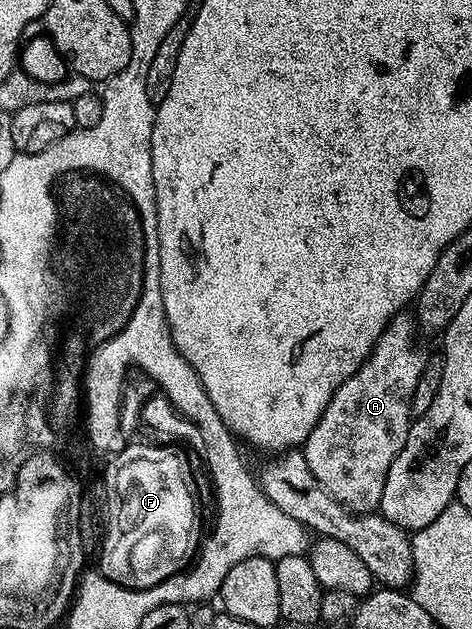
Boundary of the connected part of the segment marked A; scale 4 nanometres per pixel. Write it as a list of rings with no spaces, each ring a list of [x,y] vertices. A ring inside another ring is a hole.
[[[410,313],[395,315],[385,332],[381,332],[373,352],[363,361],[363,366],[357,368],[357,372],[353,372],[353,376],[349,376],[349,380],[342,382],[333,392],[325,412],[321,412],[313,432],[309,432],[307,441],[301,447],[309,472],[313,472],[317,484],[321,484],[321,488],[325,488],[325,492],[333,496],[333,500],[357,514],[378,511],[381,496],[385,492],[385,476],[389,476],[389,468],[397,452],[401,452],[407,433],[411,431],[413,392],[429,361],[428,355],[419,351],[415,334],[417,335],[417,323]]]

